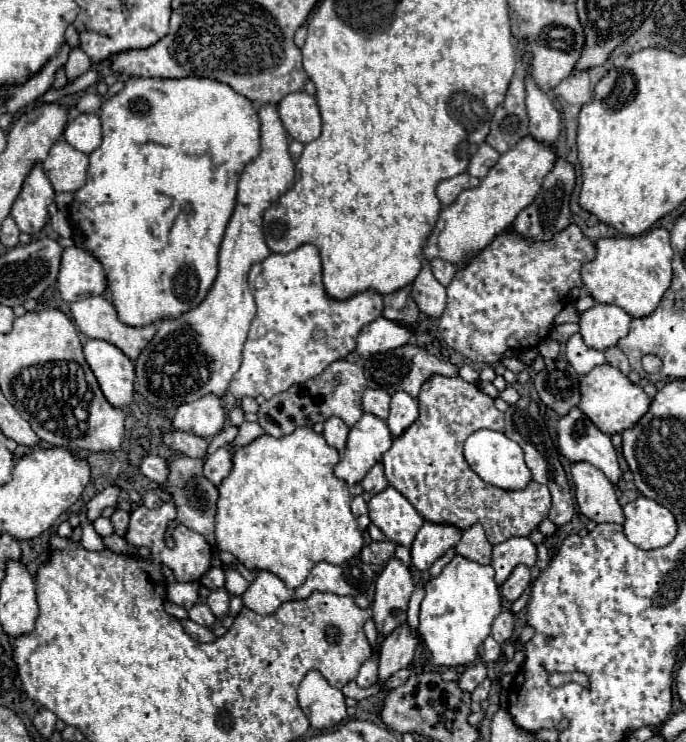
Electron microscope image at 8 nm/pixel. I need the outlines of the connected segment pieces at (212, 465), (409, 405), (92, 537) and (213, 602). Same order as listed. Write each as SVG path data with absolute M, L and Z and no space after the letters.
M220 447L204 461L204 475L214 483L220 485L232 471L232 453L228 447Z
M404 391L394 393L390 403L390 417L386 421L392 431L392 437L400 437L416 419L418 419L418 403Z
M83 508L80 515L80 525L82 528L81 543L89 551L102 551L106 549L103 539L96 533L92 522L86 517L86 509Z
M216 589L208 595L208 607L216 617L224 617L228 613L230 605L230 593L226 589Z

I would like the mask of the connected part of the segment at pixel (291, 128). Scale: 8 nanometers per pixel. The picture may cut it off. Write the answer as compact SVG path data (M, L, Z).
M304 91L290 93L278 103L278 113L288 135L300 143L310 143L320 135L320 111L316 99Z

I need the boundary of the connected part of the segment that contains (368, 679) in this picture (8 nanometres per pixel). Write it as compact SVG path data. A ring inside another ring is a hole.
M372 655L358 671L358 677L354 679L358 683L358 687L370 687L376 683L376 675L378 675L378 655Z

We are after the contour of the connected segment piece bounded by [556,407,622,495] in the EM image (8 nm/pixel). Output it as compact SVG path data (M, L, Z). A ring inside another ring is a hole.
M572 409L568 415L564 415L560 421L558 421L558 449L560 453L570 461L570 463L580 463L580 461L586 461L590 465L594 465L596 469L600 469L610 481L612 485L616 487L618 495L620 495L620 489L618 489L618 481L622 479L622 469L618 465L618 455L616 455L616 449L610 441L610 435L602 433L580 409Z

